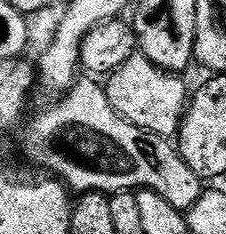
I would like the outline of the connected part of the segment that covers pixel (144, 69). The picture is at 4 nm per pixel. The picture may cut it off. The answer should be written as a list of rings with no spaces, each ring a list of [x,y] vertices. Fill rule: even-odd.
[[[135,54],[106,79],[108,100],[122,118],[138,129],[146,129],[155,135],[172,137],[179,132],[180,123],[190,102],[190,90],[181,76],[155,67],[146,56]]]

